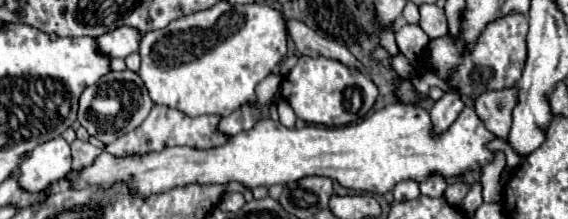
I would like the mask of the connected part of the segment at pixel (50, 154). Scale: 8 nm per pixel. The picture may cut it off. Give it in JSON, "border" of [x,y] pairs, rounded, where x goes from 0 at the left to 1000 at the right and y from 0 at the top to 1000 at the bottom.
{"border":[[[102,621],[46,694],[32,758],[32,840],[46,877],[74,877],[123,785],[123,658]]]}

